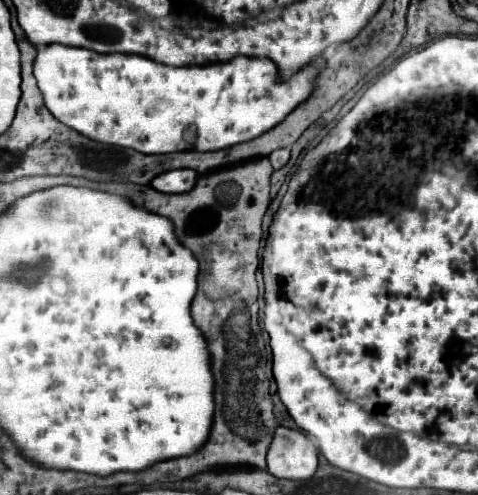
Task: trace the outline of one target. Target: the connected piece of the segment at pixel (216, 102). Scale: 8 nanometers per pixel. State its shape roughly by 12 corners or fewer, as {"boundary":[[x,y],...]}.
{"boundary":[[37,49],[61,123],[145,155],[273,129],[315,63],[277,85],[237,57],[173,69],[141,55]]}

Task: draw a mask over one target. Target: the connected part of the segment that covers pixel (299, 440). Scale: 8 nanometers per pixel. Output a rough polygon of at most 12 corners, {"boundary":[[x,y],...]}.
{"boundary":[[275,427],[267,471],[309,479],[317,447],[305,433]]}

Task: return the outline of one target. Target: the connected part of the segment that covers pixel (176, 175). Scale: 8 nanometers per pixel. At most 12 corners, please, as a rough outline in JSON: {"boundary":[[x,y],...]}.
{"boundary":[[173,169],[157,175],[151,187],[167,195],[187,193],[199,173]]}

